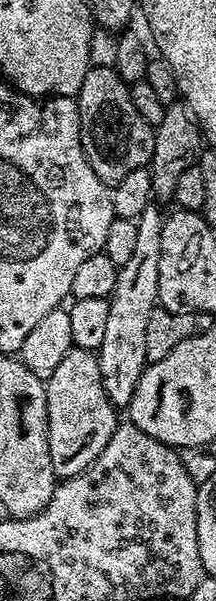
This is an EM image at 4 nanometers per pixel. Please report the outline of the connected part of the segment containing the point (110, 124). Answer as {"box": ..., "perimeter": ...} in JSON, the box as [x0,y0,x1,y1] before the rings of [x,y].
{"box":[78,65,156,183],"perimeter":[[[92,65],[86,71],[86,79],[82,79],[78,104],[84,154],[90,167],[94,167],[104,182],[115,183],[126,179],[130,171],[138,171],[151,162],[156,138],[154,126],[138,115],[129,82],[122,80],[115,68]]]}

